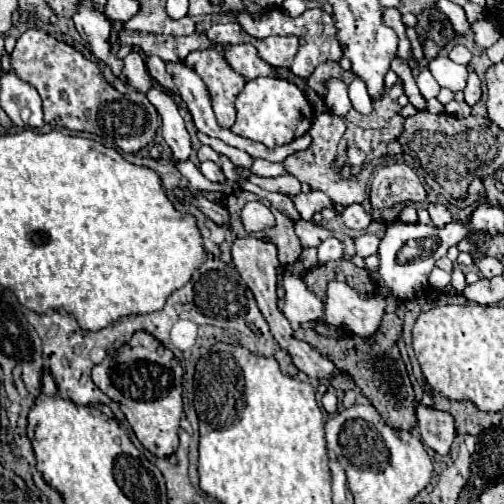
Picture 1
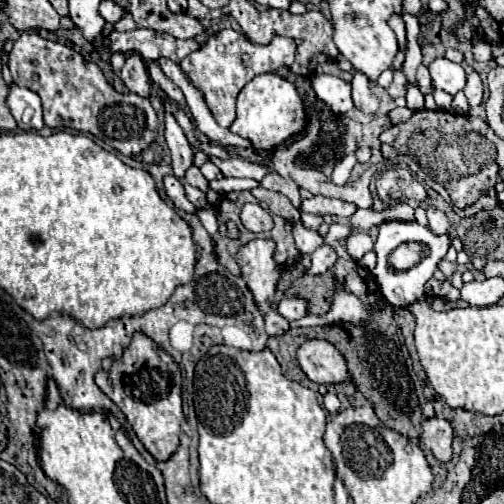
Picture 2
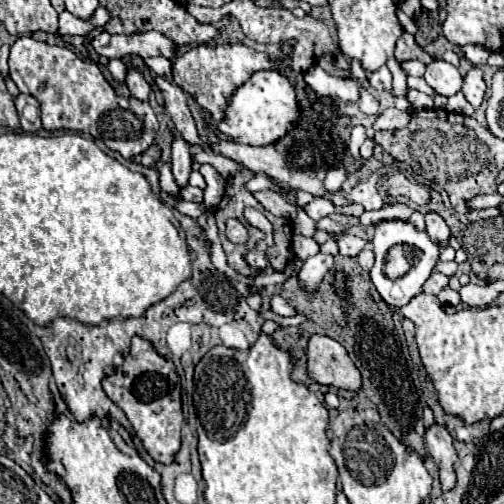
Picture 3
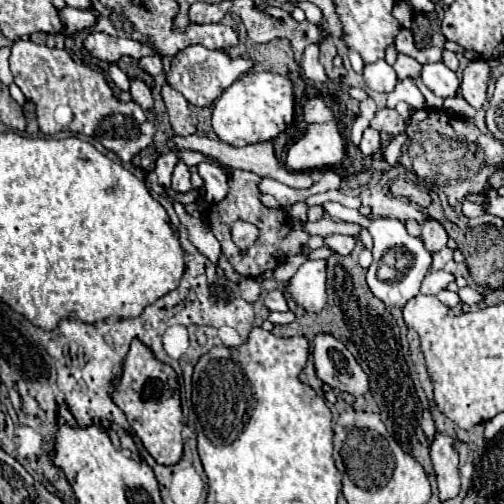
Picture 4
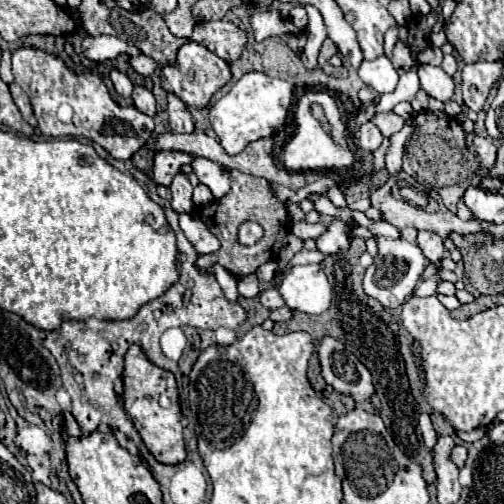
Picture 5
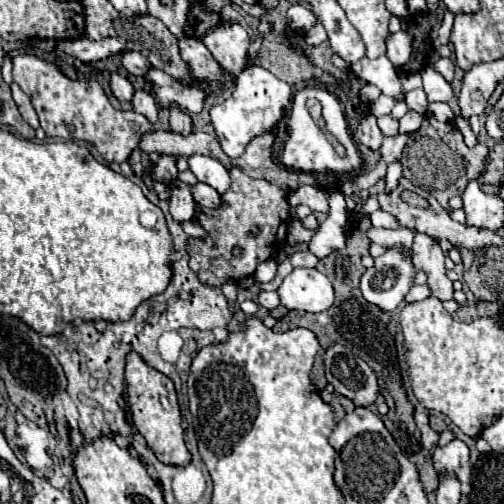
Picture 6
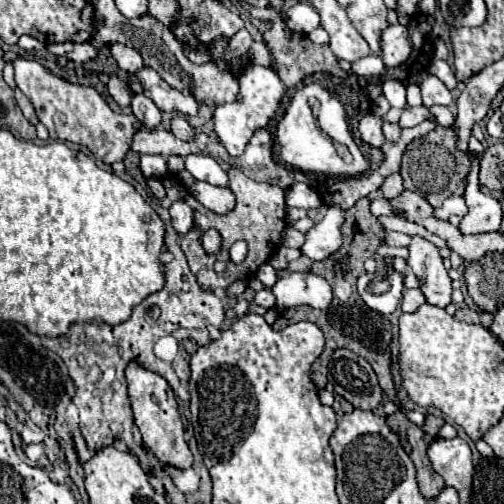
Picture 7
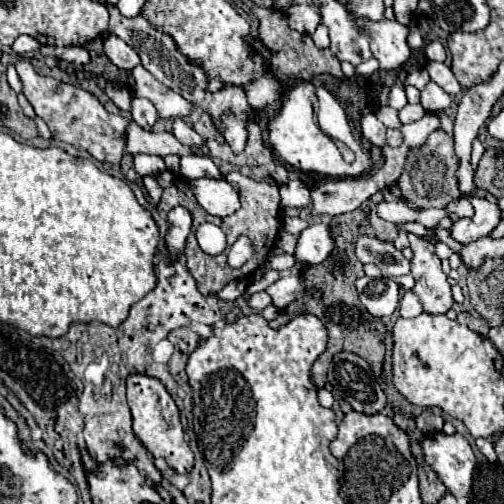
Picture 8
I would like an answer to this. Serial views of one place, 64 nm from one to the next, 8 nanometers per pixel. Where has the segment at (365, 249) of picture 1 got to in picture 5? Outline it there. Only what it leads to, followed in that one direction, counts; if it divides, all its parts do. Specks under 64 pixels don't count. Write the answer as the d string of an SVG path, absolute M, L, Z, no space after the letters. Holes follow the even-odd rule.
M334 218L326 232L316 238L316 248L322 254L336 254L336 252L346 252L350 246L350 238L344 232L344 222L340 218Z

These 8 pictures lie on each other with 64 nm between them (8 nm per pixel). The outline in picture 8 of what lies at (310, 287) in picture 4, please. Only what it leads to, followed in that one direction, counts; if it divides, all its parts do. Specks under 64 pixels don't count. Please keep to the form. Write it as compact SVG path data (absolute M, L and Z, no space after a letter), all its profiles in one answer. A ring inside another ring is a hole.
M288 274L288 276L282 276L278 282L270 284L270 286L266 288L266 292L270 294L272 304L282 310L282 308L286 308L292 300L300 298L300 296L306 292L306 284L304 284L302 276Z

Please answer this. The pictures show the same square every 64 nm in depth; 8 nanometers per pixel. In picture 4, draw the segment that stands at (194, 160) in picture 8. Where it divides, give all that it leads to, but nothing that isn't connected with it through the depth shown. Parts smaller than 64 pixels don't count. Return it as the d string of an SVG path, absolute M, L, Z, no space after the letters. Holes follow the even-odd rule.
M200 162L198 174L204 180L208 204L216 204L228 194L228 172L222 166L216 166L210 162Z

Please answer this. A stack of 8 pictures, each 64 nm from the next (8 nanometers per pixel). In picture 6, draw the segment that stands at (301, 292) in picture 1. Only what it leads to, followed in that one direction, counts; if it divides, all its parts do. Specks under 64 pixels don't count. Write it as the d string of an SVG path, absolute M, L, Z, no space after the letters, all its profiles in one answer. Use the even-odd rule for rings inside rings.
M260 292L258 294L258 304L264 306L266 310L274 310L280 304L280 298L276 296L276 292Z

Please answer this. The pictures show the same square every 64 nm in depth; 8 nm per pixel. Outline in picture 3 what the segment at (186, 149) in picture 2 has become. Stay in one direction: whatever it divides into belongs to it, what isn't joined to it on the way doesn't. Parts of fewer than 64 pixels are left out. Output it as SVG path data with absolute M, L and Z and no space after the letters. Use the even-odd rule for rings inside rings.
M176 134L174 144L172 144L172 174L174 174L174 180L176 180L178 188L188 186L190 172L192 172L190 146L186 144L186 140L180 134Z

